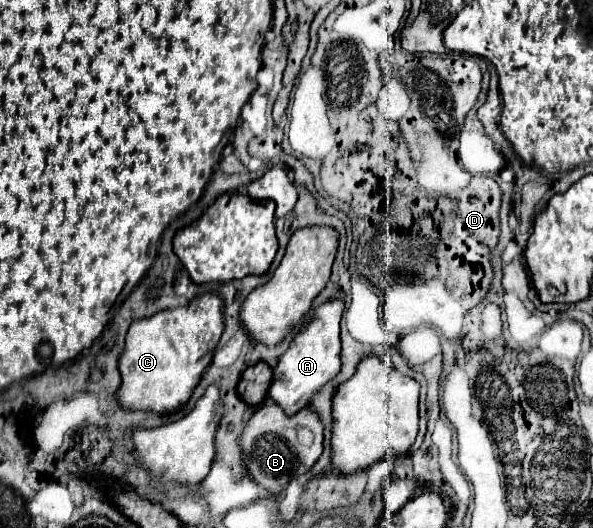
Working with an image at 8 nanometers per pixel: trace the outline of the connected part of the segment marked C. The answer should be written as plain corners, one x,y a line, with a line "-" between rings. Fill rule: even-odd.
202,294
182,308
160,310
150,318
132,322
120,356
120,406
154,412
170,412
184,406
198,386
204,368
212,362
222,328
224,302
216,294

